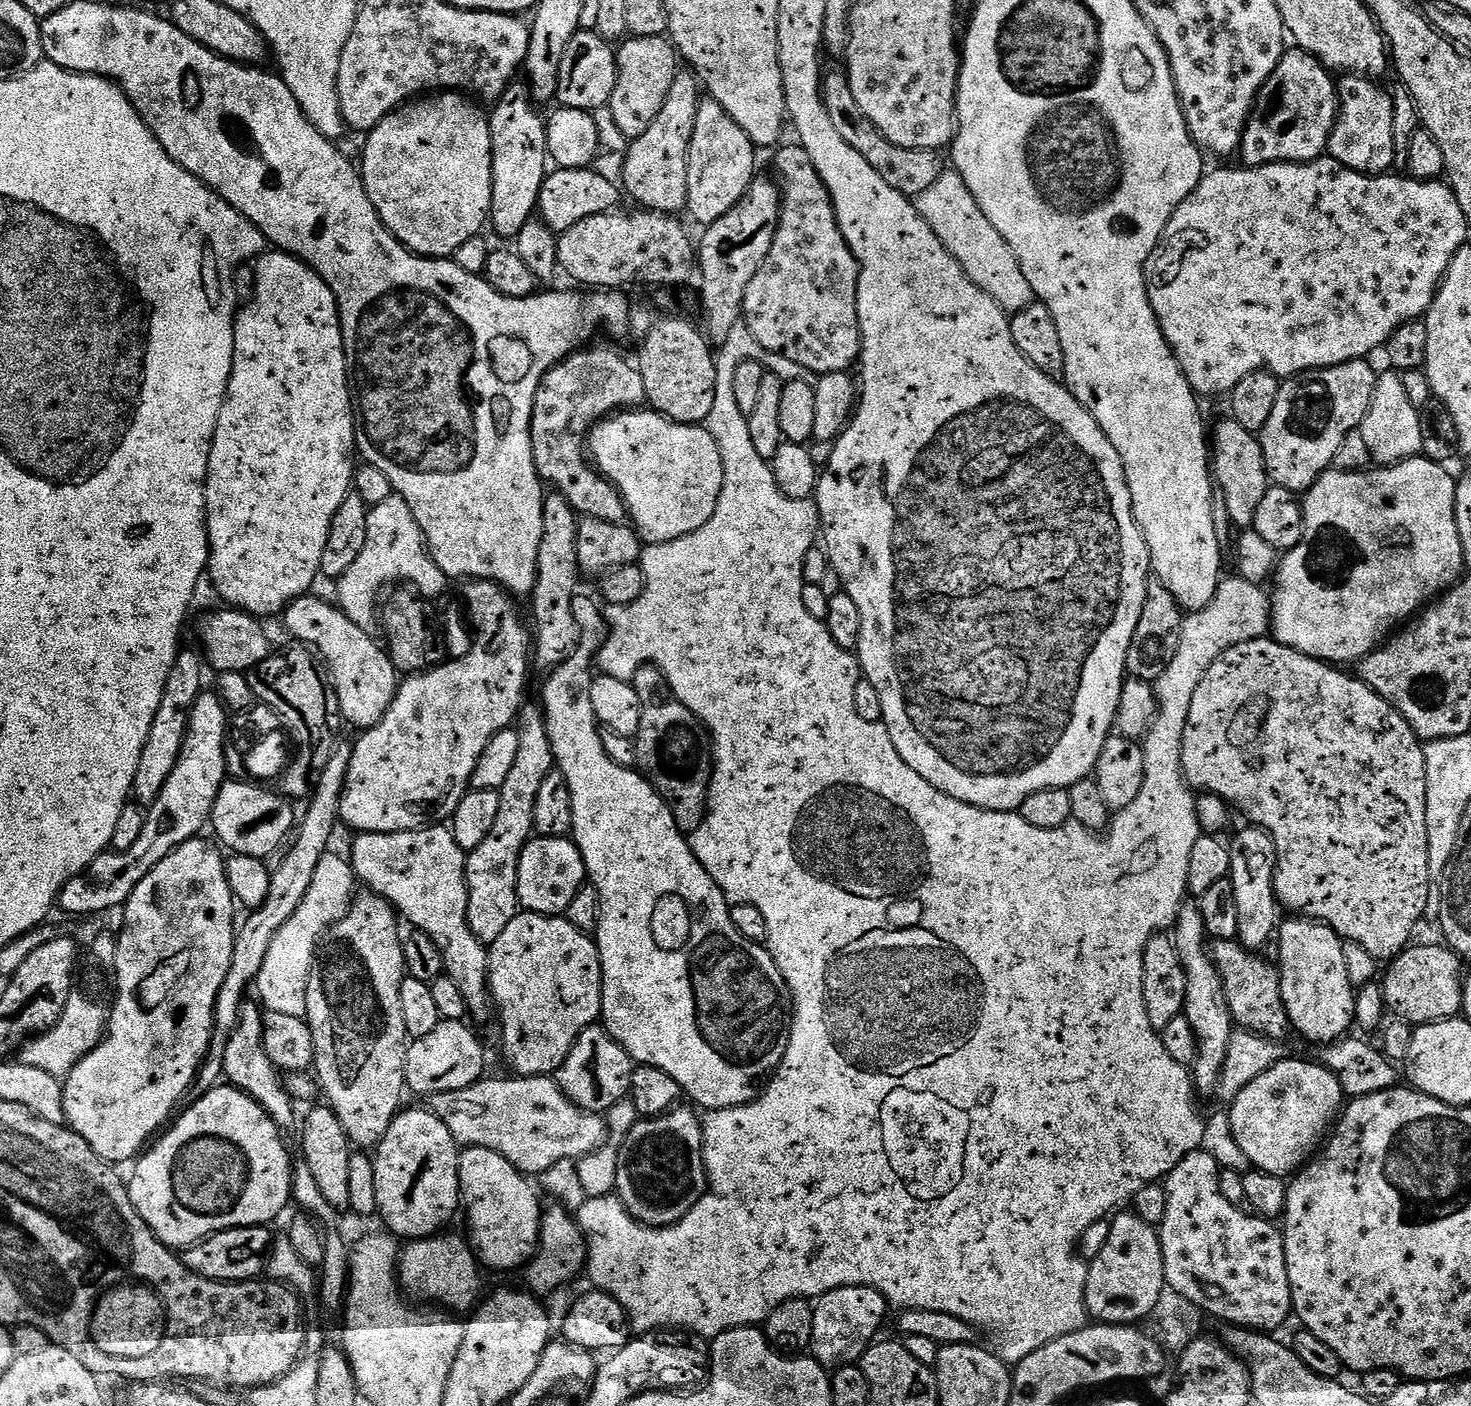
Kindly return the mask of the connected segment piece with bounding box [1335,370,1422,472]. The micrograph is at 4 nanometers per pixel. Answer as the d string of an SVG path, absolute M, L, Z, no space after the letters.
M1381 371L1376 377L1374 398L1370 402L1370 410L1357 431L1346 434L1342 446L1338 446L1335 467L1347 472L1358 472L1367 469L1373 463L1380 466L1397 464L1412 456L1422 453L1422 426L1420 425L1420 409L1410 402L1405 387L1402 386L1402 375L1395 371Z

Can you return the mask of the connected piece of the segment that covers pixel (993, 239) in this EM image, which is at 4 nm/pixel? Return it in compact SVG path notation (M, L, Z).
M945 170L934 186L914 197L914 203L918 214L922 214L930 230L938 234L942 246L956 257L978 290L990 294L990 298L994 298L994 302L1009 314L1034 303L1032 287L1030 282L1026 282L1026 274L1022 274L1022 266L1018 266L1018 258L1014 258L1014 250L1010 250L1006 238L994 230L994 222L978 210L978 202L974 202L966 182L962 182L955 170Z

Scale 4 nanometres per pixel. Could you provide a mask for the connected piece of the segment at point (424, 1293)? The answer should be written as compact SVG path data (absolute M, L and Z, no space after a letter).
M449 1234L427 1236L425 1240L413 1240L398 1257L398 1279L405 1293L413 1292L424 1300L437 1300L445 1309L457 1308L467 1313L481 1303L480 1272L475 1255L467 1254L466 1244Z

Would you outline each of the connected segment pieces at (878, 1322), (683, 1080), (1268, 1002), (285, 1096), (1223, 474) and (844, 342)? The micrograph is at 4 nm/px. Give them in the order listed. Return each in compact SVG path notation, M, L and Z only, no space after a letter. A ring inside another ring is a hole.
M839 1288L827 1292L815 1301L814 1334L812 1335L811 1355L829 1370L856 1364L863 1357L866 1349L871 1348L880 1327L884 1324L884 1315L890 1312L890 1305L884 1293L876 1288Z
M585 631L581 635L579 649L573 652L564 663L547 673L548 681L545 682L544 689L540 692L541 698L539 697L544 709L550 746L556 759L555 767L564 775L570 786L570 798L572 799L570 836L575 840L584 859L584 865L588 871L587 879L596 888L599 896L599 913L594 929L594 939L602 966L602 1006L600 1007L602 1026L609 1036L616 1039L632 1055L633 1061L637 1065L661 1068L674 1078L681 1093L685 1097L689 1096L693 1100L693 1102L691 1101L693 1105L701 1104L704 1110L715 1110L751 1104L752 1101L759 1100L766 1081L775 1072L786 1054L786 1046L790 1042L792 1033L792 992L788 989L786 978L782 978L767 947L763 943L746 939L739 932L738 927L734 926L734 922L731 920L732 909L728 899L724 896L724 891L714 882L714 878L710 878L710 874L706 874L702 862L698 862L698 858L692 853L689 837L678 830L678 826L674 822L674 814L666 806L664 797L656 793L651 782L639 771L618 766L606 754L600 737L601 725L594 714L594 705L590 703L590 686L594 679L594 672L588 669L591 664L593 667L594 657L599 653L604 638L603 631Z
M1239 939L1217 940L1211 945L1210 951L1224 983L1226 1002L1230 1006L1233 1021L1241 1029L1248 1029L1249 1032L1255 1032L1271 1040L1283 1041L1284 1028L1287 1029L1289 1023L1288 1011L1282 1002L1277 965L1267 964L1260 954L1254 954L1253 949L1245 948Z
M254 1002L248 1004L240 1012L240 1021L228 1040L228 1045L222 1049L224 1058L223 1075L228 1076L227 1083L233 1088L254 1098L267 1114L282 1130L288 1130L296 1124L296 1108L292 1096L288 1092L288 1085L281 1069L268 1057L264 1045L264 1012L261 1005Z
M1225 418L1210 432L1210 466L1214 471L1215 485L1226 492L1226 505L1230 518L1237 529L1251 529L1254 514L1258 514L1258 502L1270 486L1264 451L1257 433L1246 430L1237 420Z
M785 143L783 146L775 149L775 152L777 151L777 174L775 173L775 175L778 177L778 183L782 193L780 197L780 221L776 227L774 242L770 246L770 254L766 254L766 262L762 262L758 274L754 274L754 279L750 281L750 286L746 286L742 320L743 323L747 324L750 334L754 334L757 342L764 347L765 353L771 354L771 352L773 352L774 355L781 356L782 359L789 360L790 363L797 364L798 367L805 368L808 372L816 372L815 374L848 372L849 369L851 369L851 364L853 367L860 358L860 327L858 326L858 278L860 277L860 263L854 258L854 254L850 250L850 246L838 226L834 210L830 206L824 206L824 209L820 212L819 206L816 205L815 198L812 197L812 180L814 184L814 173L812 163L810 162L810 154L806 154L806 150L800 147L799 143L791 143L792 144L788 145Z

